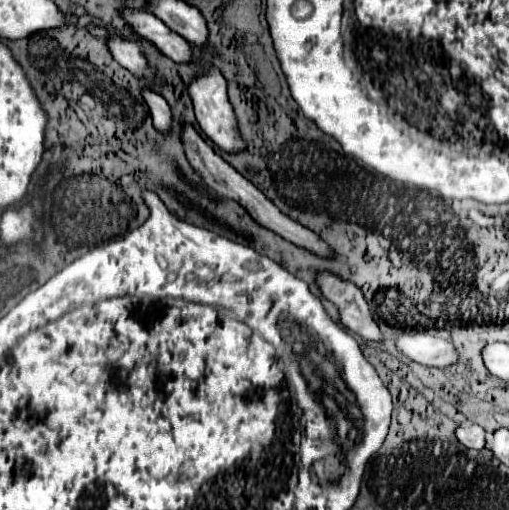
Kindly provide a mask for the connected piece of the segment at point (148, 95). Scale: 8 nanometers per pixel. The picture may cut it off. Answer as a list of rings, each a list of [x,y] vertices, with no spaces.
[[[148,85],[142,87],[142,97],[144,97],[146,105],[150,107],[150,113],[152,113],[152,119],[154,119],[154,127],[160,129],[160,131],[166,131],[170,127],[170,121],[172,121],[170,105],[166,103],[166,99],[160,93],[156,93],[152,87],[148,87]]]

